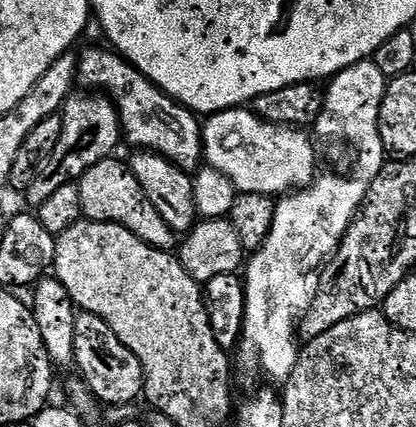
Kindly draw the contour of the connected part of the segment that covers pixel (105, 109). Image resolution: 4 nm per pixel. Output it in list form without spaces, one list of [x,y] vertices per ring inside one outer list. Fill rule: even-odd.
[[[82,92],[82,95],[66,99],[62,107],[62,131],[60,140],[48,161],[42,164],[34,175],[30,189],[25,191],[24,198],[31,202],[31,207],[37,208],[56,192],[56,188],[64,188],[69,182],[77,183],[79,178],[96,164],[115,153],[118,142],[123,141],[122,125],[118,119],[118,108],[109,97],[98,92]]]

